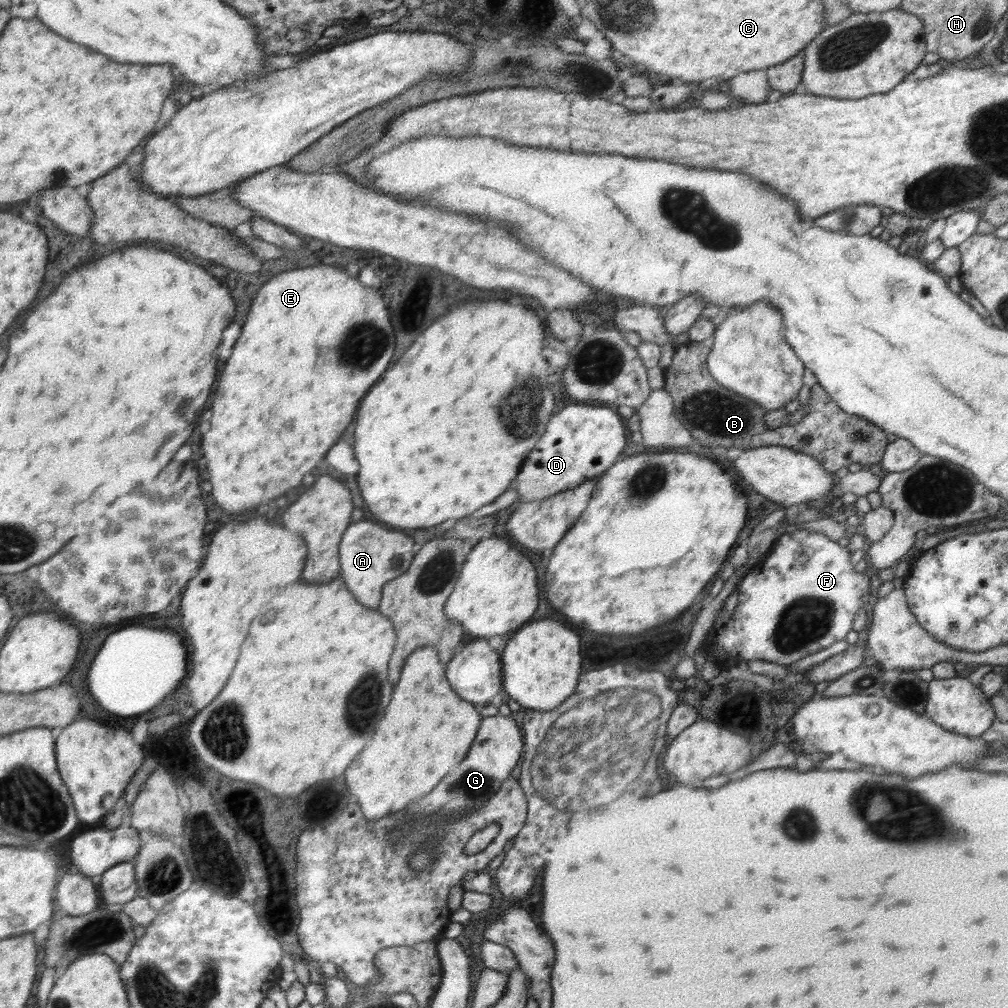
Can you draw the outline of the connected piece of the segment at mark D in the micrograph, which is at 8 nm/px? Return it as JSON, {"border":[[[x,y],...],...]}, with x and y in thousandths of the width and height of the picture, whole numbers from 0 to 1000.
{"border":[[[570,399],[550,410],[540,425],[540,431],[525,448],[512,474],[507,478],[506,484],[511,484],[515,490],[513,496],[516,496],[517,499],[538,496],[601,468],[617,453],[617,447],[621,442],[621,427],[619,427],[615,414],[609,404],[599,400]]]}

